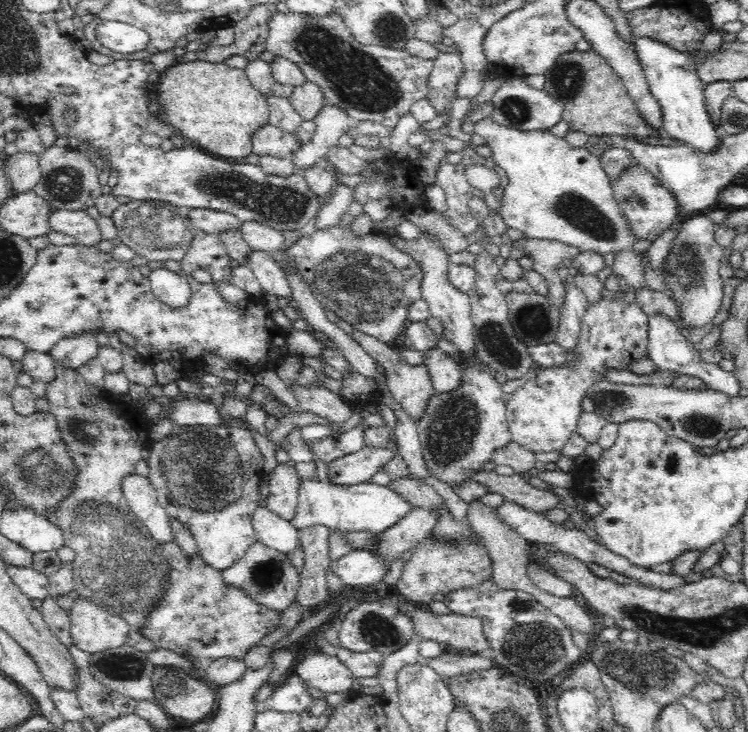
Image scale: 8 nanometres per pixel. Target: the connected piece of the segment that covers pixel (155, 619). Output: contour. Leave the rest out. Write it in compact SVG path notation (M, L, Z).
M173 540L167 543L157 543L162 554L171 567L168 576L167 592L159 599L158 606L151 610L145 618L145 625L140 633L154 642L154 647L164 648L178 654L189 654L195 658L214 659L236 658L243 660L250 648L257 646L262 638L268 636L280 626L280 611L272 610L253 601L249 594L238 588L230 588L224 584L222 571L206 565L206 562L198 558L189 558L182 548Z

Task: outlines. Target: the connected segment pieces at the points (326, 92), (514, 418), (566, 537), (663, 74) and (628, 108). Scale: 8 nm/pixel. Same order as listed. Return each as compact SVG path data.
M276 12L268 22L266 51L277 57L283 57L297 65L309 82L314 82L323 93L324 105L338 106L350 117L359 120L372 120L386 128L394 128L399 118L411 112L411 107L418 100L427 97L428 78L433 70L433 61L411 56L405 50L384 46L364 46L346 27L340 14L332 12L324 18L295 14L294 12Z
M602 296L598 302L588 305L586 313L581 319L578 340L573 354L571 354L571 356L575 356L573 363L564 366L543 367L537 377L525 382L512 394L510 400L505 402L505 415L514 441L518 442L522 448L533 453L559 452L561 450L570 435L577 430L578 418L583 413L580 404L582 404L582 400L588 392L588 386L592 382L598 382L600 374L604 370L624 370L630 362L648 357L646 355L650 344L650 341L648 341L648 315L642 311L642 308L639 308L635 301L628 304L628 302L622 302L618 298L605 298Z
M505 501L500 507L496 508L497 515L509 527L510 530L514 530L524 541L529 542L532 545L548 544L553 546L554 549L558 549L564 555L568 557L574 557L586 565L598 563L599 566L606 567L610 572L616 572L624 575L625 577L632 578L632 581L640 583L646 587L652 587L660 591L670 591L671 589L683 588L687 583L682 576L674 574L660 574L660 572L653 572L646 567L635 566L632 562L627 561L622 556L614 554L610 550L607 550L603 545L597 544L588 538L586 534L579 529L568 529L562 527L560 524L552 524L548 520L545 514L534 513L533 511L524 509L522 506L513 504L512 502Z
M634 37L634 51L638 56L651 94L662 108L662 130L679 143L686 143L701 152L714 152L724 133L714 124L706 111L705 87L691 56L675 50L654 38Z
M573 51L568 54L562 54L556 58L554 66L545 72L546 83L543 90L546 90L552 98L560 102L563 107L561 120L569 124L569 128L575 131L586 133L588 136L620 135L633 138L648 137L654 135L654 128L642 118L638 113L638 108L630 99L628 91L624 87L624 81L616 75L616 71L608 65L602 56L589 52Z

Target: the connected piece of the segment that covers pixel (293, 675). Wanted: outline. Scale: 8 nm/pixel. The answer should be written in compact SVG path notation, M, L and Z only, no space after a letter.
M290 670L283 680L282 686L279 682L273 693L261 701L261 708L297 713L308 710L314 702L314 697L308 693L298 673Z

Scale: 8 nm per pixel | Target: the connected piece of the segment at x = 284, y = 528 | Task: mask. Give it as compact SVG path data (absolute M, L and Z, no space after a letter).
M259 506L254 512L252 525L258 541L277 552L288 555L301 545L298 530L290 525L290 521L279 518L266 506Z

